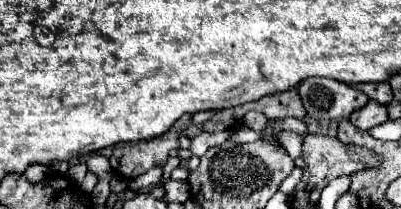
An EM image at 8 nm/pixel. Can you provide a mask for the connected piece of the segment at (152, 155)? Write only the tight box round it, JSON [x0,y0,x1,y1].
[111,115,191,179]

